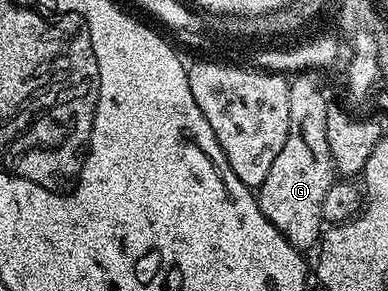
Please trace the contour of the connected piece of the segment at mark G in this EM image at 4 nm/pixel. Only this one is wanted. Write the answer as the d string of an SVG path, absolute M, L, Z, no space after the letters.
M298 73L290 79L288 141L276 156L268 177L256 188L260 213L299 249L313 248L324 230L322 210L328 189L336 182L332 149L328 149L328 100L314 73Z

